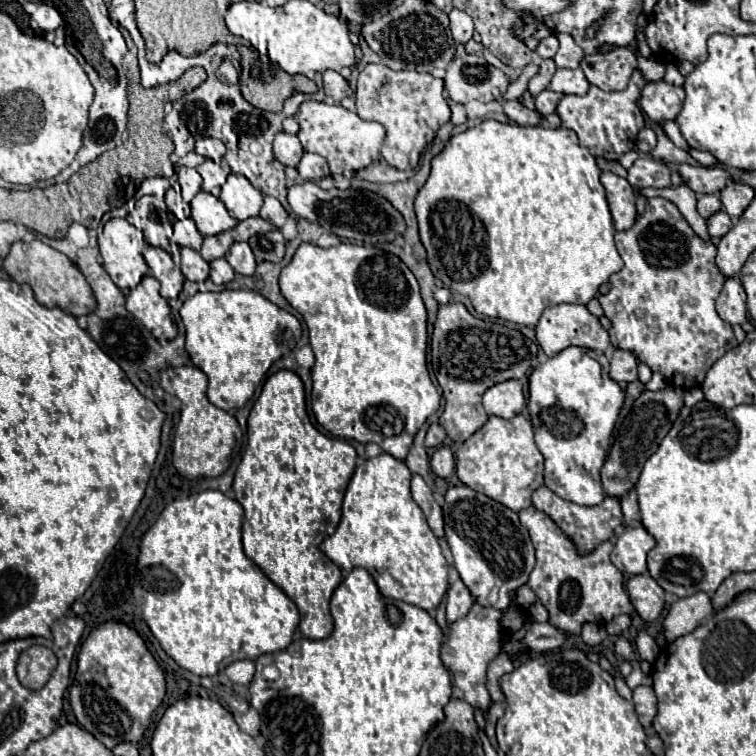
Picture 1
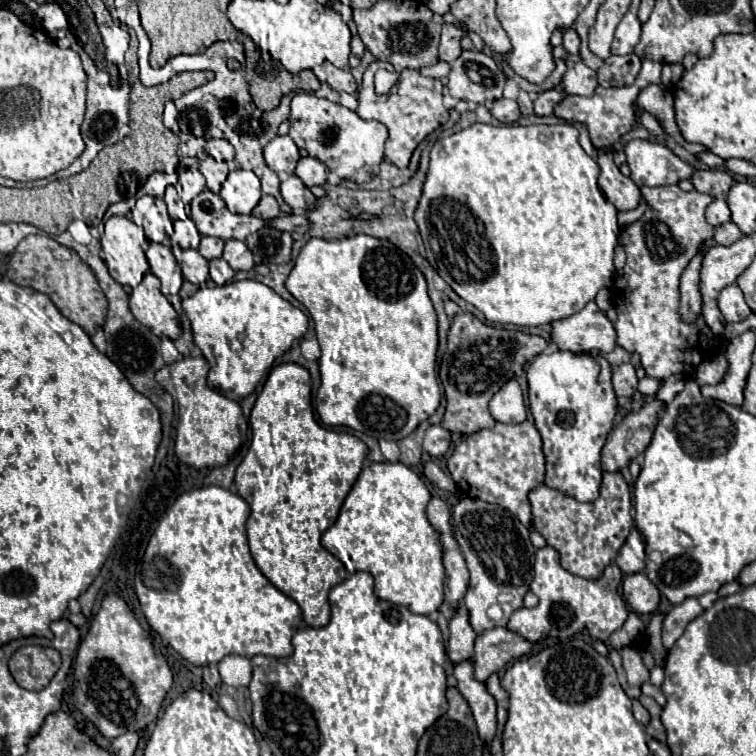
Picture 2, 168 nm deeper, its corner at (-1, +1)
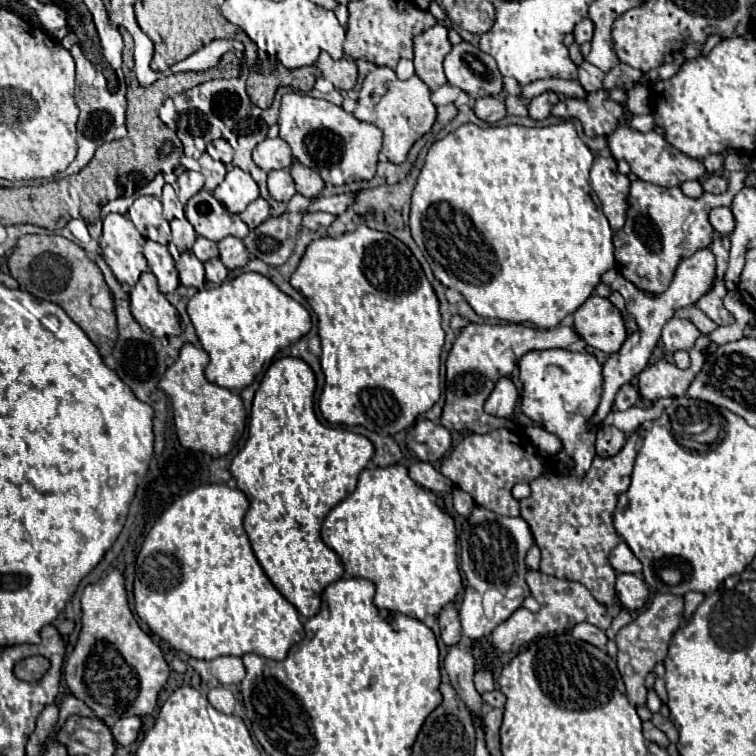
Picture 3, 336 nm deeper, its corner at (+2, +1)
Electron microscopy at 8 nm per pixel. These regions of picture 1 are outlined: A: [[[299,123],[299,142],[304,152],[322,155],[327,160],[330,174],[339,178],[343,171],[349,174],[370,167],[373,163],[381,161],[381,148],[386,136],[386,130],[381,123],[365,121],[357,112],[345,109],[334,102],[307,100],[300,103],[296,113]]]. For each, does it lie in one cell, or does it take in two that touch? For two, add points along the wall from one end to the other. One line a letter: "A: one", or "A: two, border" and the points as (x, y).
A: one

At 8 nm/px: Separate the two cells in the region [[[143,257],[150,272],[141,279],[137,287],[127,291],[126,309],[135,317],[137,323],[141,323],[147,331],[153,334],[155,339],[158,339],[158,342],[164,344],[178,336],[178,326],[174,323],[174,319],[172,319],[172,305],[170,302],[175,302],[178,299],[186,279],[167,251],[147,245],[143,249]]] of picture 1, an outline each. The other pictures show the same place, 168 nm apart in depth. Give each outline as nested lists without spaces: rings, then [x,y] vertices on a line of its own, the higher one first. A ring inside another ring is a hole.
[[[147,245],[143,249],[143,257],[149,267],[150,276],[155,277],[160,283],[160,293],[169,302],[178,299],[183,290],[185,277],[181,269],[173,262],[170,253]]]
[[[149,273],[137,287],[127,291],[127,311],[163,344],[178,336],[178,326],[172,319],[171,306],[160,293],[159,281]]]

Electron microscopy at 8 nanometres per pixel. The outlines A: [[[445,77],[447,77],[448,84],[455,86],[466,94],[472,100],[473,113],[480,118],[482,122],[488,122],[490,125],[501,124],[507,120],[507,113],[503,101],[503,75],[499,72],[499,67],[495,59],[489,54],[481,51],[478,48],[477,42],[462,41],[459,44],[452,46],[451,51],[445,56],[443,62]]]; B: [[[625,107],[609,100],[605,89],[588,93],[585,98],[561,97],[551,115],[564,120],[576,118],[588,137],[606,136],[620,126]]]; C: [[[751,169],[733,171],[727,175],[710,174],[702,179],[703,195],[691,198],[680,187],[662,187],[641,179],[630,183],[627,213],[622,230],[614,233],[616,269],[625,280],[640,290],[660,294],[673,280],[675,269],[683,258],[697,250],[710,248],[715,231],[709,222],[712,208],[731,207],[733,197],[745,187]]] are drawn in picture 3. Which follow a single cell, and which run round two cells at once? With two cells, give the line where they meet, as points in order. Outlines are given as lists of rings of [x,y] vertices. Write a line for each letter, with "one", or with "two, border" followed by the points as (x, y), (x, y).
A: two, border (500, 98), (487, 95), (476, 97), (472, 100)
B: one
C: two, border (728, 175), (727, 188), (724, 192), (718, 194), (704, 192)

